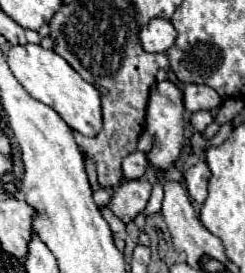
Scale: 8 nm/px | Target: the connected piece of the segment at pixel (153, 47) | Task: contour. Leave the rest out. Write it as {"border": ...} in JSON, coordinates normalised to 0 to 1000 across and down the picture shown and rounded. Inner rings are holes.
{"border":[[[629,66],[571,110],[571,154],[596,190],[678,190],[718,147],[718,110],[694,73]]]}

